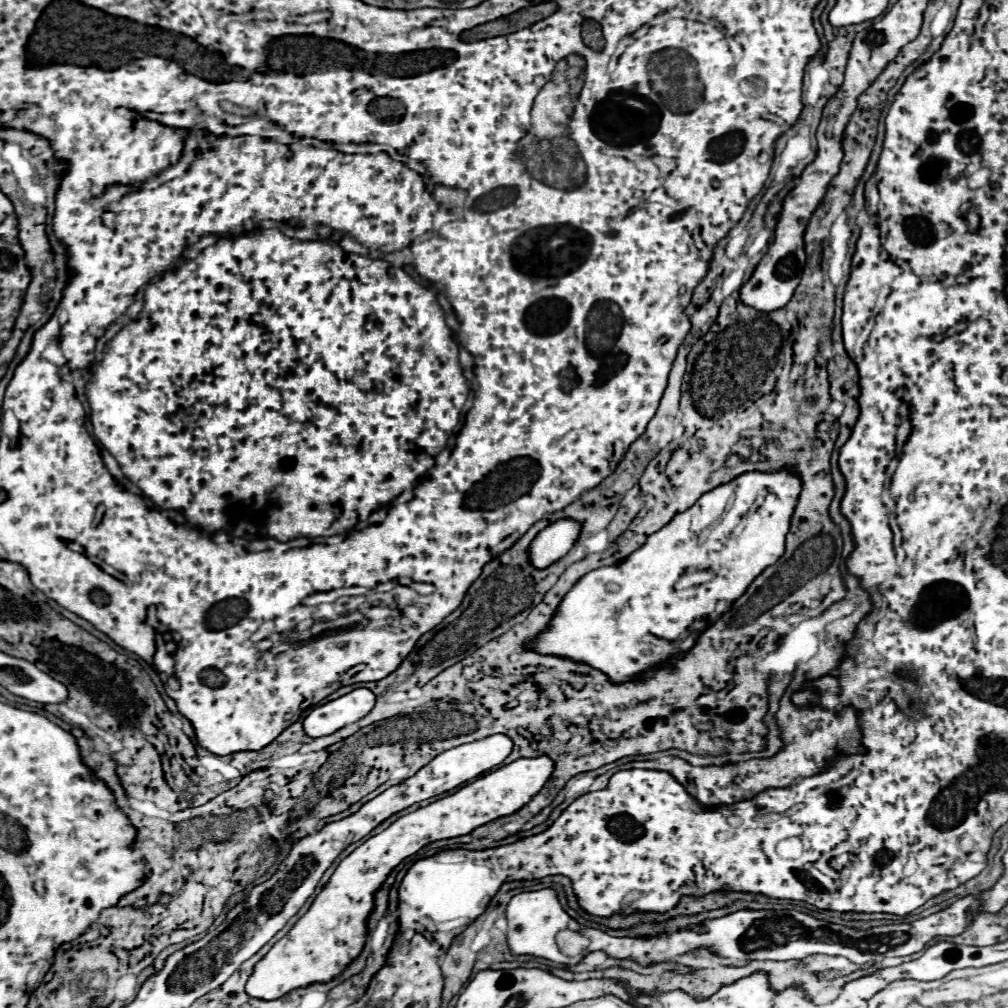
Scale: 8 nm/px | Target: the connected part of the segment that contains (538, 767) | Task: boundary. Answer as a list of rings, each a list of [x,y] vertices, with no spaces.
[[[548,755],[518,759],[478,777],[476,781],[460,787],[456,793],[398,817],[388,829],[372,835],[340,861],[308,913],[302,915],[298,923],[254,965],[246,983],[246,993],[254,999],[274,1001],[294,989],[338,979],[342,971],[362,953],[368,935],[366,923],[374,911],[374,895],[400,861],[418,853],[432,841],[468,835],[480,825],[520,811],[546,785],[552,771],[554,761]]]

